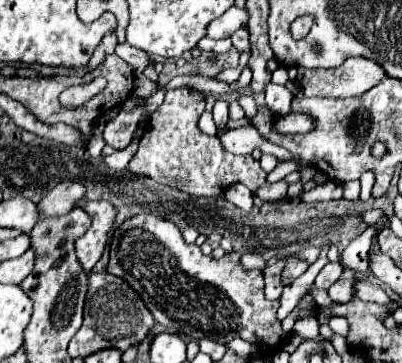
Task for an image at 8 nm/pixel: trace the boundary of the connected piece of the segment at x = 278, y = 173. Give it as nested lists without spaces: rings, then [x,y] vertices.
[[[294,160],[292,162],[280,162],[270,174],[268,174],[268,182],[278,182],[278,180],[282,180],[286,174],[290,174],[290,172],[298,172],[300,168],[298,168],[298,162],[294,164]]]

